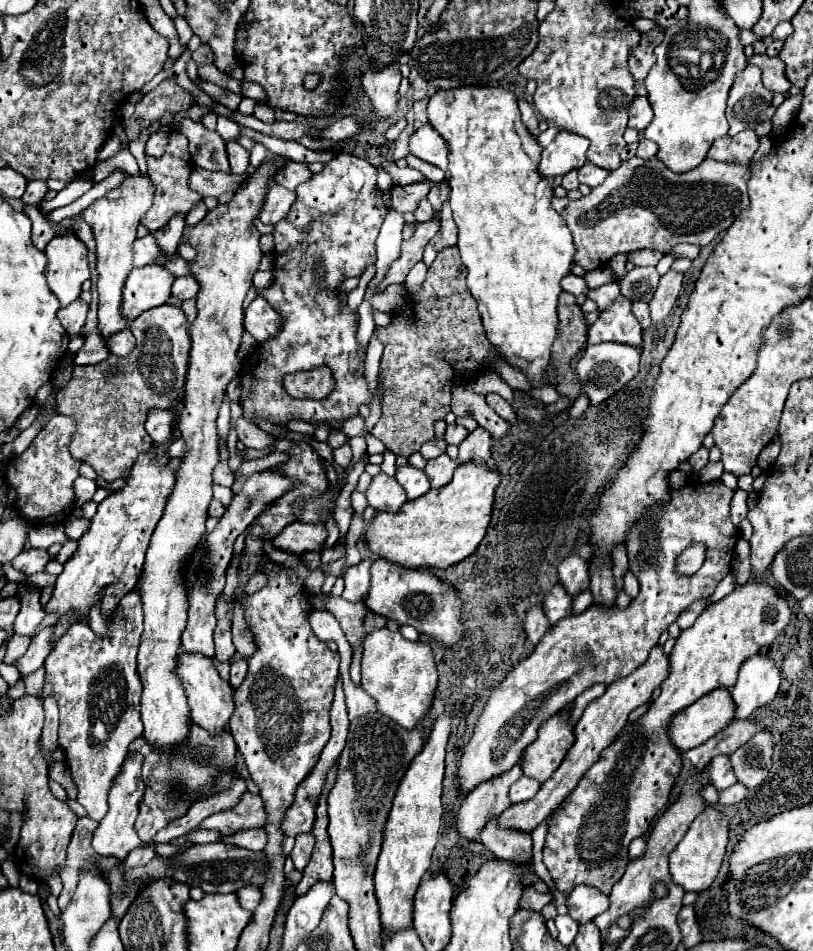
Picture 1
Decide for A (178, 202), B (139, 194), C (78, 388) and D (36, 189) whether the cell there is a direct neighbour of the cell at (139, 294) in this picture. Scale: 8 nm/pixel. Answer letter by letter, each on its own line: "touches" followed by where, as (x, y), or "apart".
A: apart
B: touches (121, 296)
C: touches (147, 309)
D: apart

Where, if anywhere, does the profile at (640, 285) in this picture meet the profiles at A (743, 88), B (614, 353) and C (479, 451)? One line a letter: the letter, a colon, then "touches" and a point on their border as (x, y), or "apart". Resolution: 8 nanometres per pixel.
A: apart
B: apart
C: apart

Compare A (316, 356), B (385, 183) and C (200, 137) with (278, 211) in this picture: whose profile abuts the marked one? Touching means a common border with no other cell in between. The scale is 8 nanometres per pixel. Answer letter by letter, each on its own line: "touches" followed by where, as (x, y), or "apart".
A: touches (289, 209)
B: apart
C: apart

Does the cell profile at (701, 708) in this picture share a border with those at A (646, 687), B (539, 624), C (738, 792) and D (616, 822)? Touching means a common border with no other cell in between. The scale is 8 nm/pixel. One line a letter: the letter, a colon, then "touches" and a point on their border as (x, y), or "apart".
A: apart
B: apart
C: apart
D: touches (684, 708)

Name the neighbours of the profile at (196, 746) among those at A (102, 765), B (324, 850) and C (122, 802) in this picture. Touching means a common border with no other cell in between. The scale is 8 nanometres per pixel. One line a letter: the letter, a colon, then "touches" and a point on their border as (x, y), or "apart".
A: touches (131, 742)
B: apart
C: touches (142, 796)

